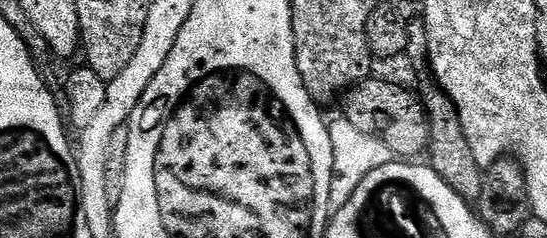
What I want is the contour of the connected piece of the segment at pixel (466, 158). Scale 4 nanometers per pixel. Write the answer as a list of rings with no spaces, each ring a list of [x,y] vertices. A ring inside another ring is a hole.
[[[424,18],[409,19],[407,49],[404,58],[409,59],[410,65],[415,70],[421,71],[417,75],[418,81],[421,82],[419,94],[425,105],[425,110],[429,113],[429,124],[431,125],[431,137],[427,152],[428,166],[433,167],[435,173],[439,173],[439,177],[443,177],[443,181],[447,181],[447,185],[451,185],[451,189],[455,189],[455,193],[459,193],[464,199],[470,201],[477,200],[483,186],[483,168],[475,161],[475,157],[471,153],[471,145],[467,145],[467,136],[463,133],[463,125],[459,121],[459,113],[455,109],[451,97],[447,97],[445,90],[437,84],[437,80],[429,72],[429,46],[427,45],[427,29]]]

